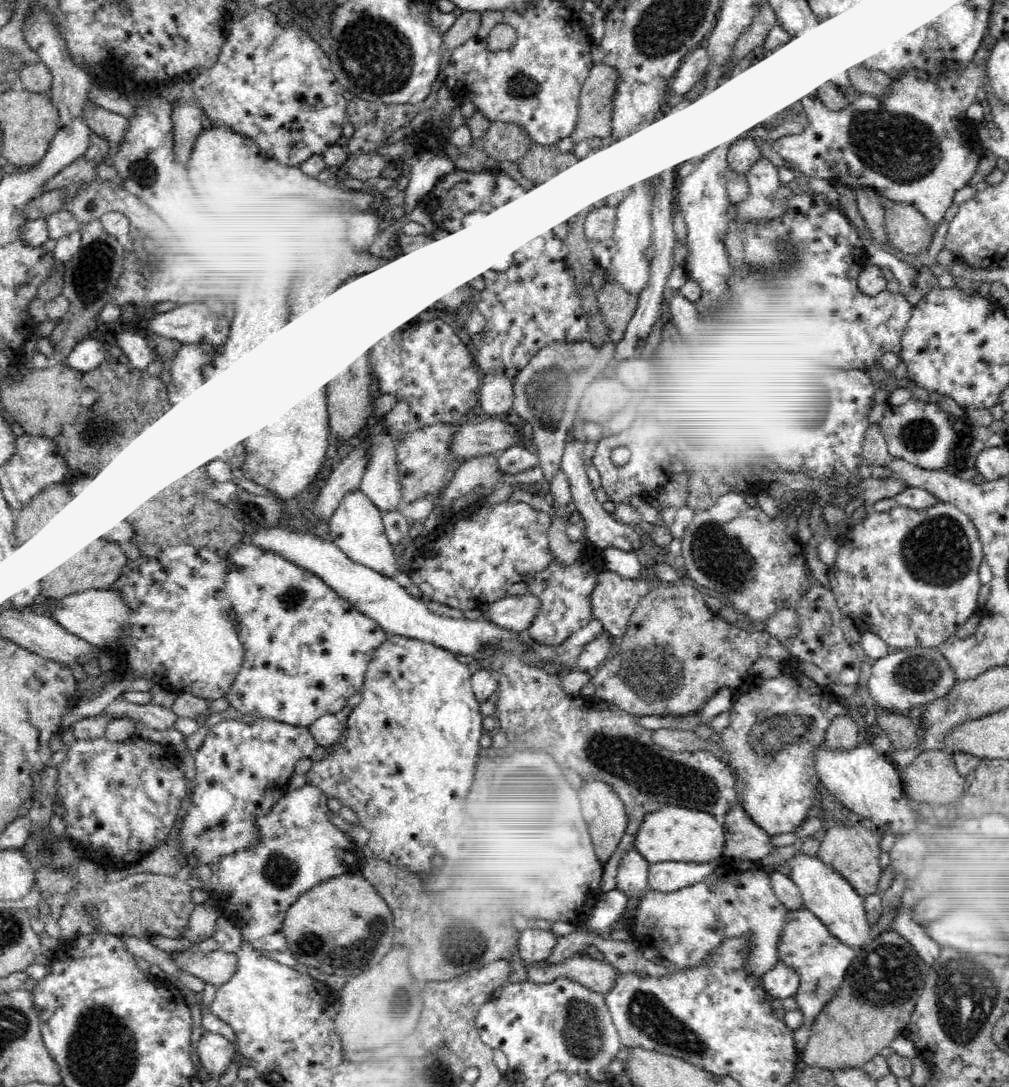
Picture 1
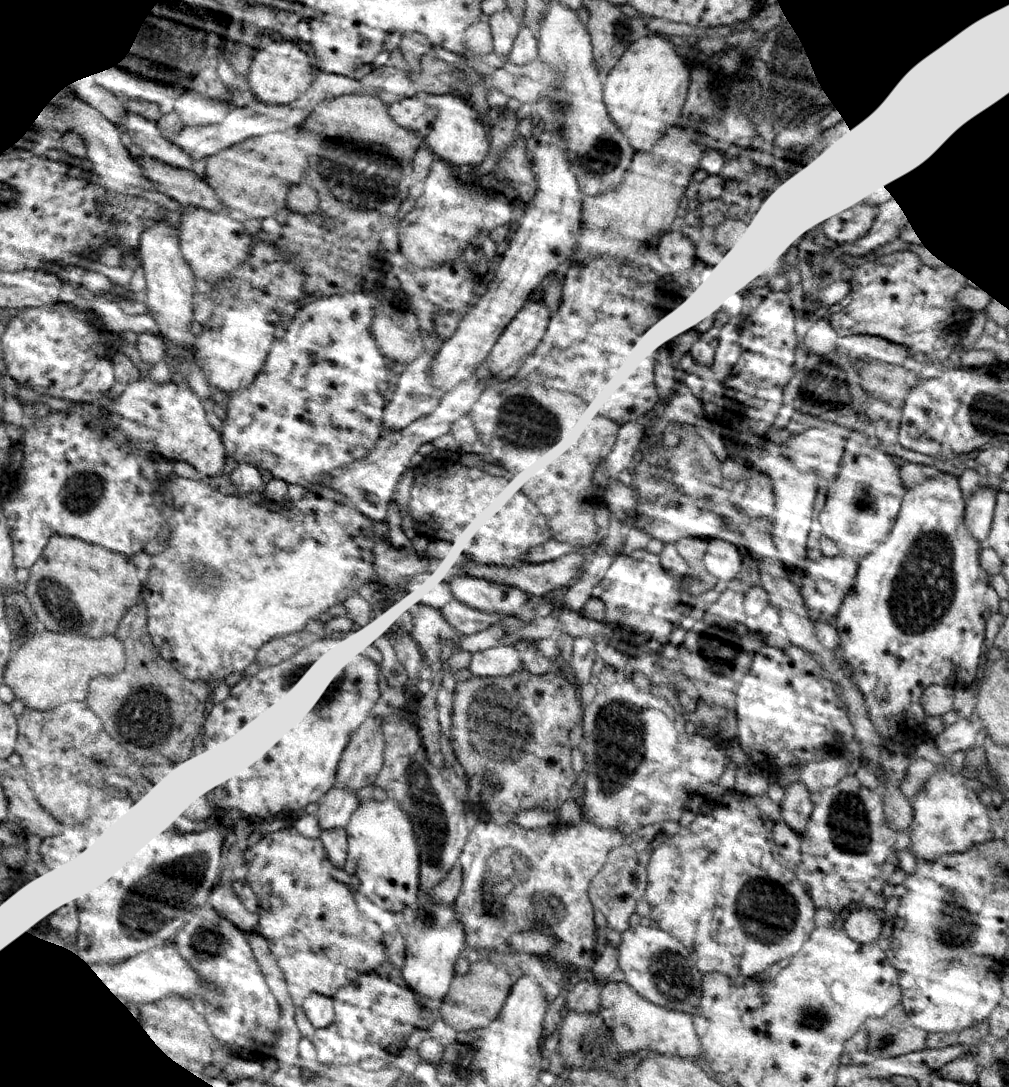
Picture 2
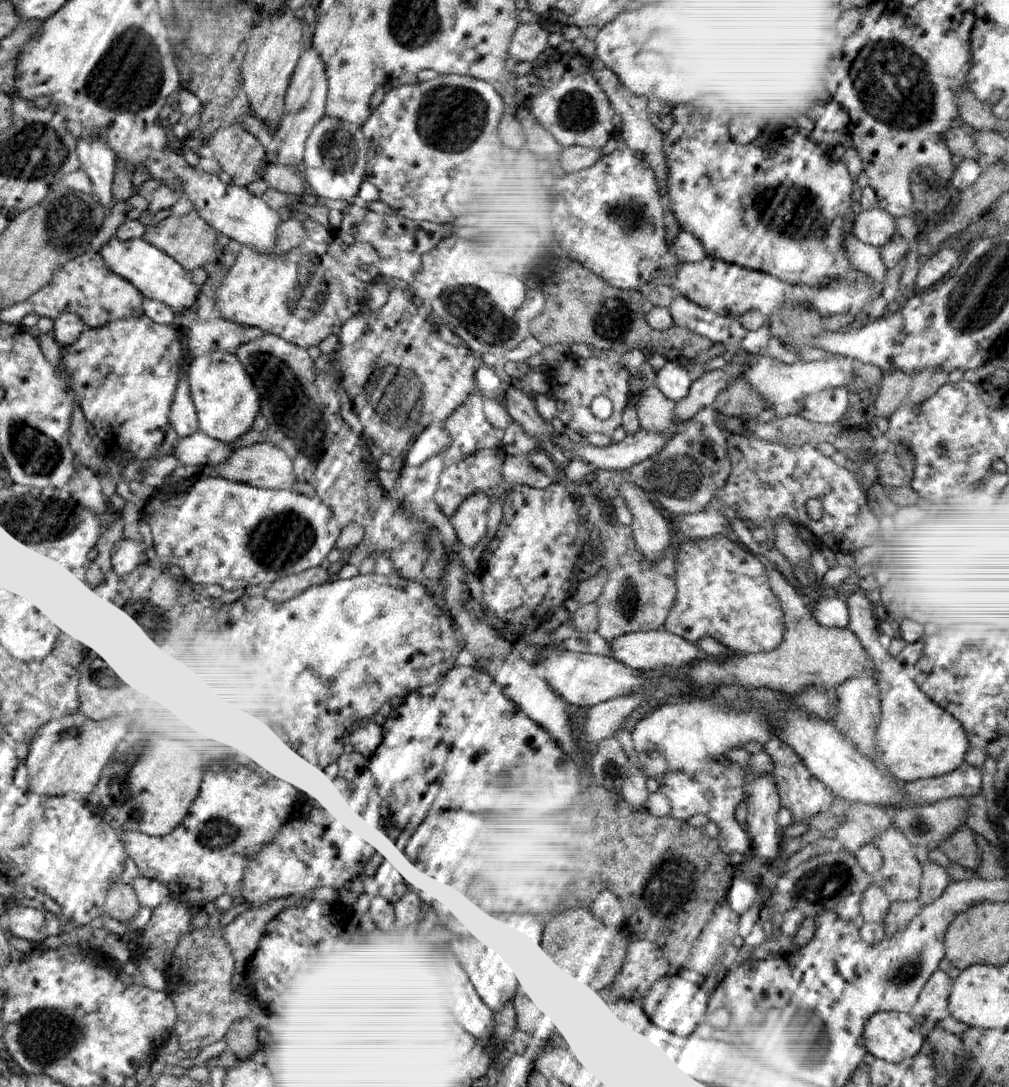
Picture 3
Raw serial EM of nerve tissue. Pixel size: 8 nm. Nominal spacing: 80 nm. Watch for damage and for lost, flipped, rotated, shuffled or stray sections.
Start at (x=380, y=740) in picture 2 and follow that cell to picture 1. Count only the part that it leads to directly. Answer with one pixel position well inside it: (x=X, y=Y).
(x=605, y=815)

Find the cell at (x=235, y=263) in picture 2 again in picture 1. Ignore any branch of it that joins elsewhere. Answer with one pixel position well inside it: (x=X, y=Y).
(x=96, y=617)

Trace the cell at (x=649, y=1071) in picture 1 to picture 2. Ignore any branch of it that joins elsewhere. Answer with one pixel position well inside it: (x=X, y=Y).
(x=178, y=1045)

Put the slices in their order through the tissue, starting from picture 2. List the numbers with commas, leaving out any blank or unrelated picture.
2, 3, 1

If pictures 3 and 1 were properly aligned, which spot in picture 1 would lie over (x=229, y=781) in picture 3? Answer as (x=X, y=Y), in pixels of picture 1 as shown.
(x=327, y=851)

